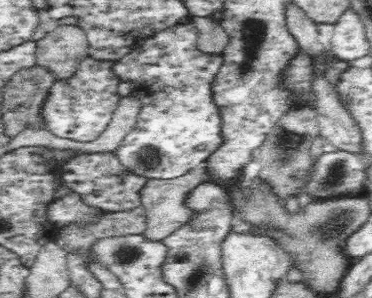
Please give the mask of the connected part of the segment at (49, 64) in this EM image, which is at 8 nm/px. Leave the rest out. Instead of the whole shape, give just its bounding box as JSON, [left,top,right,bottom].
[36,26,88,83]

